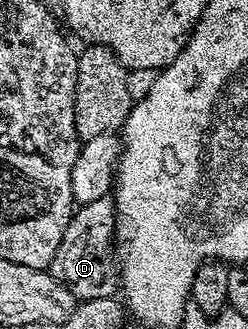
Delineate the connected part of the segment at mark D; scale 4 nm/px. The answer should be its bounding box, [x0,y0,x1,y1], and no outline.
[48,196,120,302]

